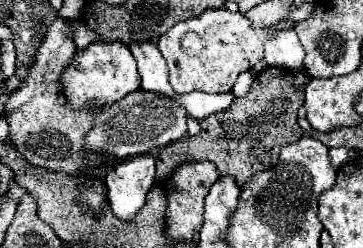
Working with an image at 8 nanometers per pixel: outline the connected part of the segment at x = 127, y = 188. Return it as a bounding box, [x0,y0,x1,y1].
[106,155,154,221]

